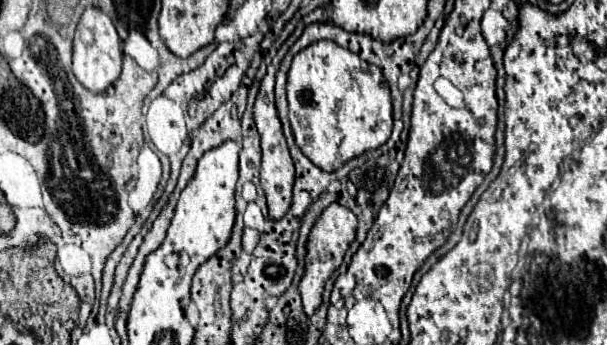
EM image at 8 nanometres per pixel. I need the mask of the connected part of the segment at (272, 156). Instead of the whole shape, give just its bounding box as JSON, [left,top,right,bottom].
[254,62,294,220]

